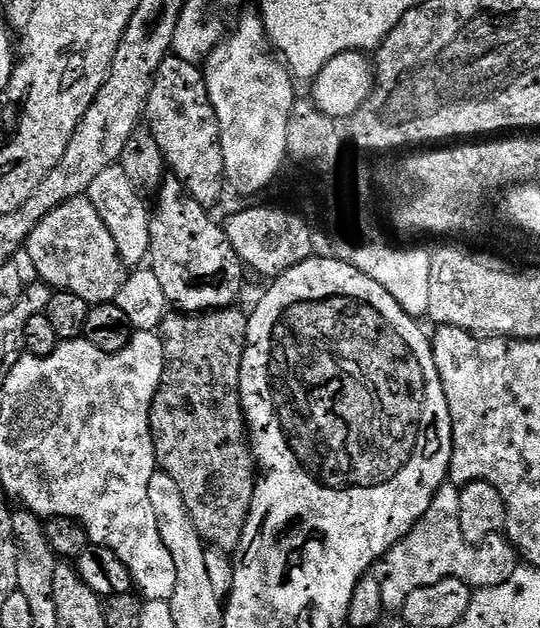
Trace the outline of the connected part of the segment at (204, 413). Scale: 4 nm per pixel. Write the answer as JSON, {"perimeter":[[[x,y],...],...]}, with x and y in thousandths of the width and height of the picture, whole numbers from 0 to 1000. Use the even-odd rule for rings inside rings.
{"perimeter":[[[443,490],[415,494],[383,494],[380,500],[339,500],[335,497],[309,498],[296,521],[296,537],[304,554],[304,599],[289,631],[281,637],[278,651],[278,693],[285,702],[285,718],[293,734],[293,748],[302,755],[319,758],[326,764],[326,777],[333,777],[333,790],[341,796],[341,809],[348,809],[348,822],[383,871],[411,876],[413,881],[431,884],[441,874],[446,847],[461,818],[461,804],[467,803],[470,772],[474,769],[474,744],[470,723],[465,717],[463,694],[457,689],[454,659],[448,654],[444,631],[444,589],[446,570],[454,564],[457,495]]]}

